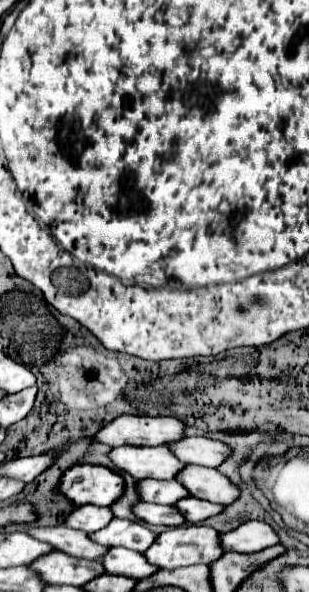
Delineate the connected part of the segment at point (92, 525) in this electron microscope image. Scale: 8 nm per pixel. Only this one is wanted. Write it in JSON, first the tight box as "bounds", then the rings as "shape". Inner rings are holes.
{"bounds":[63,506,113,532],"shape":[[[77,506],[65,520],[63,524],[69,528],[79,528],[85,532],[95,532],[101,530],[109,524],[109,520],[113,518],[113,512],[109,508],[101,508],[101,506]]]}

